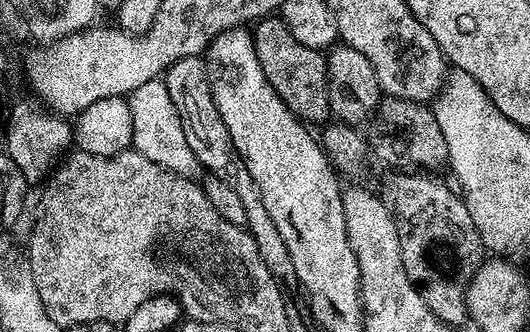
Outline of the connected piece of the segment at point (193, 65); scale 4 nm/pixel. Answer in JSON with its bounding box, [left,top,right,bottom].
[162,56,297,286]

